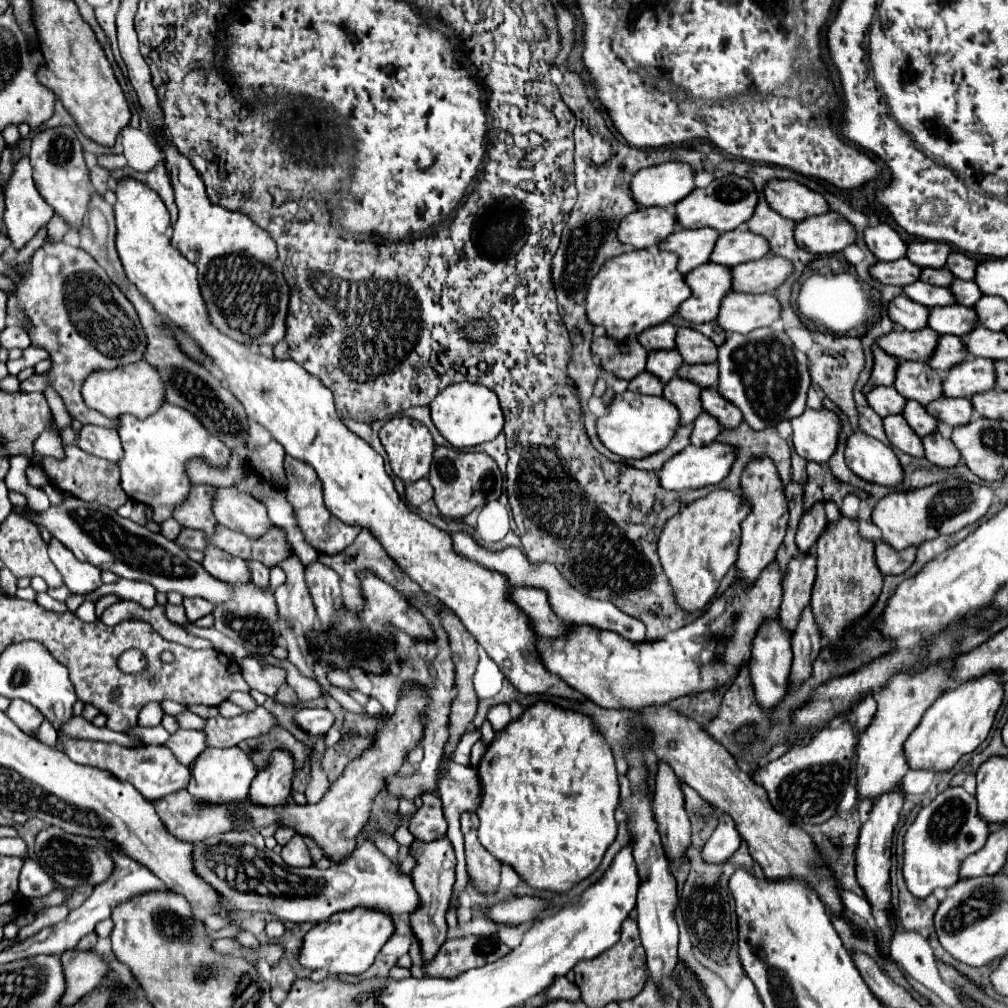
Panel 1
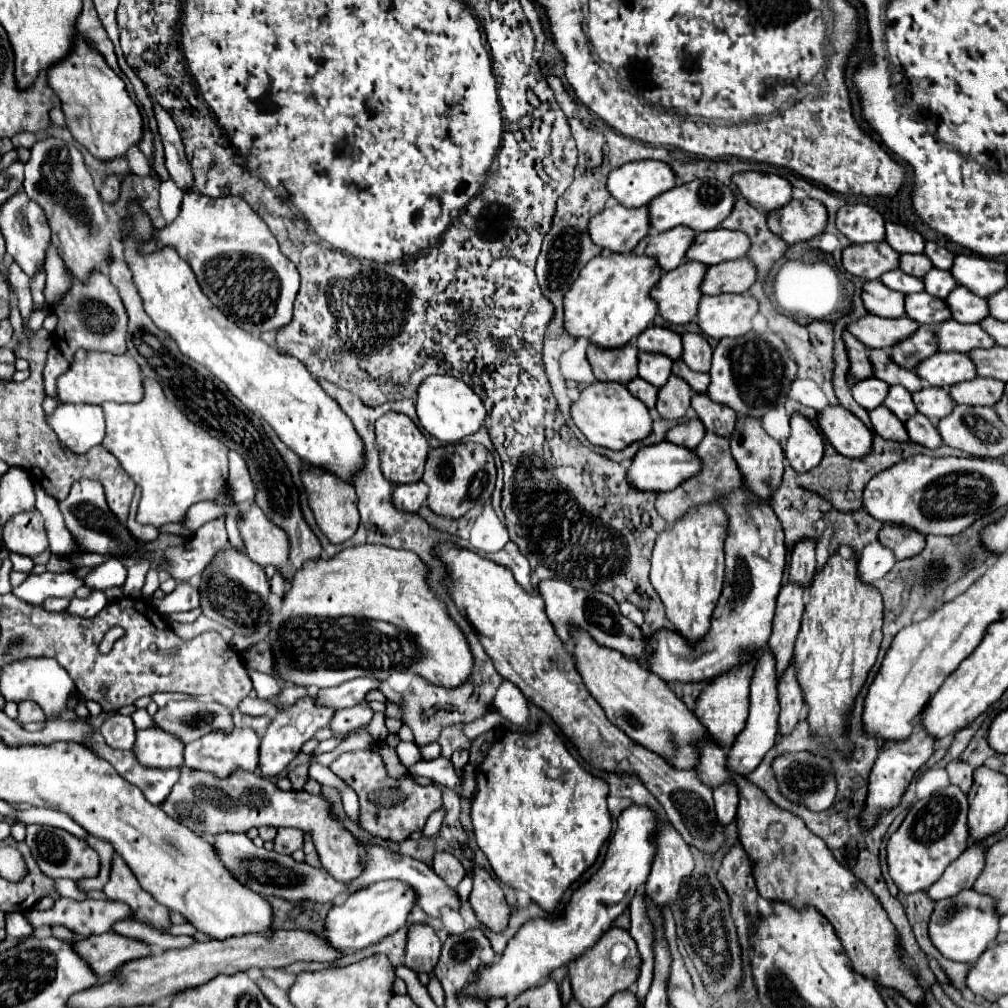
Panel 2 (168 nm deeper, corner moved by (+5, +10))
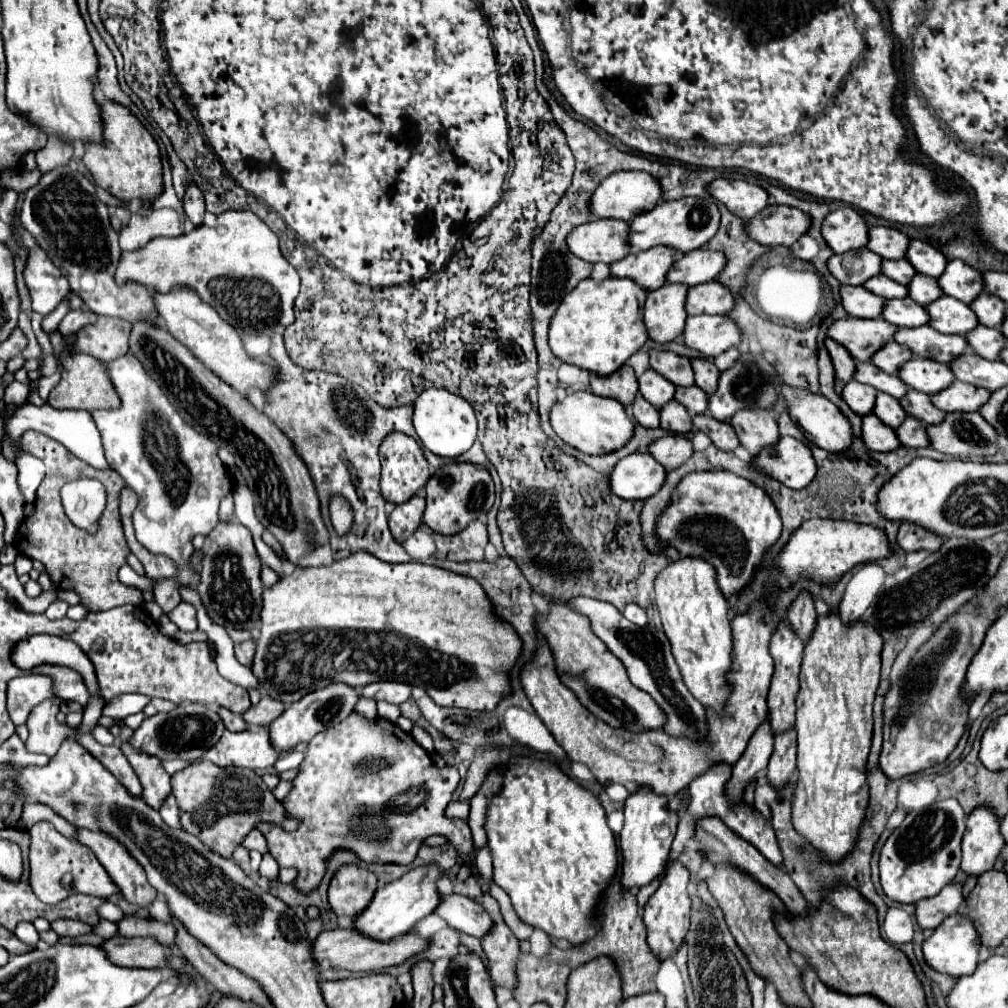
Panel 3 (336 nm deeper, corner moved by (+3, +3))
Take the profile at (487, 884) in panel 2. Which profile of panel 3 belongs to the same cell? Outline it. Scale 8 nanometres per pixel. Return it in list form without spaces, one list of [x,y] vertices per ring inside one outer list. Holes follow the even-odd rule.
[[[483,895],[481,905],[491,913],[493,917],[493,931],[481,939],[483,951],[487,955],[489,975],[495,987],[505,987],[509,991],[517,989],[517,959],[521,955],[519,941],[507,929],[507,925],[501,919],[499,905],[491,895]]]

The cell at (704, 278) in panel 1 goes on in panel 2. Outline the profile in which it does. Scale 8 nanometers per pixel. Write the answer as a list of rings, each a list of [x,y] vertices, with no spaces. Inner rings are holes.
[[[683,262],[675,270],[669,270],[661,276],[659,284],[651,290],[651,296],[657,298],[659,312],[665,320],[673,324],[687,324],[697,320],[697,306],[701,300],[701,278],[705,278],[707,266],[697,266],[697,262]]]

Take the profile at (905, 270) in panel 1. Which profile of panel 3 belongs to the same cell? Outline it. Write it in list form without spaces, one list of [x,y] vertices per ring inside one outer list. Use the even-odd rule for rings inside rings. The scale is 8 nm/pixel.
[[[865,247],[853,249],[841,255],[831,255],[827,269],[843,285],[863,285],[867,279],[881,273],[881,257]]]

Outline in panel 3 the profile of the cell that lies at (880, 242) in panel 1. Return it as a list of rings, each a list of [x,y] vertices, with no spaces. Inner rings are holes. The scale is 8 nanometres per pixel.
[[[849,205],[831,211],[823,219],[821,233],[833,253],[845,253],[867,245],[867,225],[863,217]]]

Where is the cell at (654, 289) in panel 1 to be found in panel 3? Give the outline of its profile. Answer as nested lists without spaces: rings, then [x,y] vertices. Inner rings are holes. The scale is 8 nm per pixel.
[[[583,279],[571,293],[567,293],[567,297],[563,297],[561,305],[551,317],[551,353],[563,363],[601,377],[615,373],[647,341],[647,329],[643,325],[645,297],[647,291],[631,279]]]

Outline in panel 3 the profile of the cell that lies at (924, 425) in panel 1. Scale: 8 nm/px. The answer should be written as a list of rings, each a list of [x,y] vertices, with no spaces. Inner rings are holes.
[[[877,393],[873,413],[879,417],[881,423],[885,423],[891,429],[897,429],[901,425],[901,421],[905,419],[905,411],[899,405],[899,401],[887,393]]]

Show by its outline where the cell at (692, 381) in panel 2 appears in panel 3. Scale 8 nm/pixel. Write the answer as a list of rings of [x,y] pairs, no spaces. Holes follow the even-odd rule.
[[[697,385],[685,387],[685,389],[677,389],[675,401],[679,401],[689,411],[691,417],[707,411],[707,395],[703,395],[703,391]]]

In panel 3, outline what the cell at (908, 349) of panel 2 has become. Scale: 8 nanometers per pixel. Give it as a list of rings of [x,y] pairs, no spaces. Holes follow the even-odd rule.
[[[891,339],[889,343],[885,343],[885,345],[871,357],[871,361],[873,361],[873,365],[879,367],[881,371],[893,375],[893,373],[897,373],[899,367],[901,367],[907,359],[911,359],[911,357],[913,357],[913,353],[909,353],[907,347],[897,345],[897,343]]]

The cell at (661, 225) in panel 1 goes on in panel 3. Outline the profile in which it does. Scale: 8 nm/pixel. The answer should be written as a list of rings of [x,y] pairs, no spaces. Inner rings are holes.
[[[617,219],[587,221],[567,235],[567,249],[589,263],[615,263],[631,251],[627,245],[627,223]]]

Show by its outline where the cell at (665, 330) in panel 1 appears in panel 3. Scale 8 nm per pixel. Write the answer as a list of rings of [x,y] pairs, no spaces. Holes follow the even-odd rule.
[[[651,351],[651,369],[677,387],[693,385],[691,363],[685,357],[679,357],[671,351]]]

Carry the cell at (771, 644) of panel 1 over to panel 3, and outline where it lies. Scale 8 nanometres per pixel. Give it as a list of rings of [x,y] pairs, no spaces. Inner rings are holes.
[[[765,721],[757,733],[751,737],[745,753],[741,755],[741,759],[733,765],[733,775],[727,783],[727,795],[735,801],[739,797],[743,797],[743,789],[745,785],[767,767],[769,757],[773,753],[773,733],[769,723]]]

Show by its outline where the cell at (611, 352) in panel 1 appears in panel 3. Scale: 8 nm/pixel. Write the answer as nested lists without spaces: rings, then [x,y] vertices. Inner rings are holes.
[[[623,365],[623,369],[615,371],[611,377],[591,375],[591,391],[599,397],[617,399],[621,405],[633,405],[637,397],[637,377],[633,367]]]

